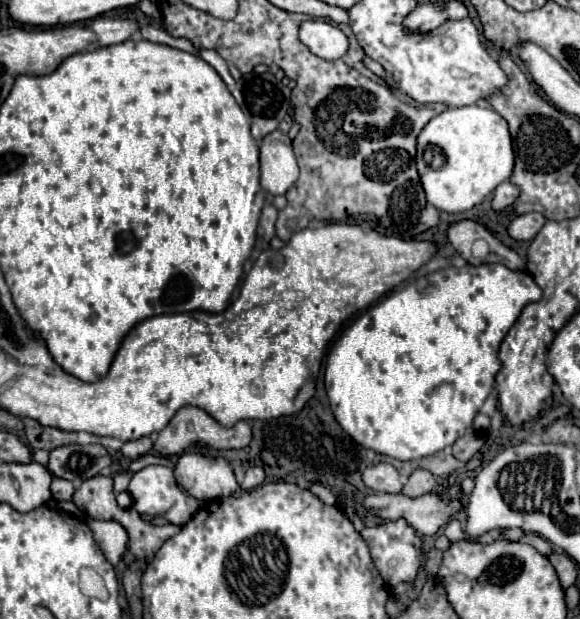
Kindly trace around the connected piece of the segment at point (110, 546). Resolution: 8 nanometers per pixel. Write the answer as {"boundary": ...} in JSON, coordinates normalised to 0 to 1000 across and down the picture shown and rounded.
{"boundary":[[[153,837],[150,847],[153,847],[174,892],[198,914],[219,889],[219,879],[222,879],[219,856],[202,843],[178,843],[178,840],[160,840],[160,837]]]}

